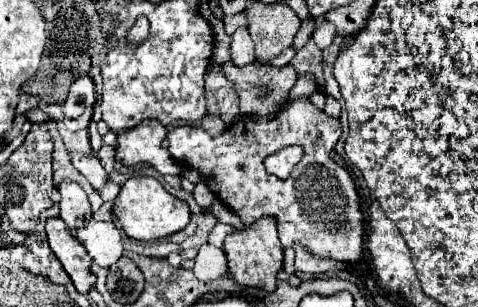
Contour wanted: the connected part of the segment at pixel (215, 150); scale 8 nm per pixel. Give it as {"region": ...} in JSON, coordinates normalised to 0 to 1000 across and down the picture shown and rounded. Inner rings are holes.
{"region":[[[605,319],[584,358],[588,358],[588,365],[579,365],[575,378],[567,378],[567,384],[563,384],[563,378],[550,378],[546,391],[542,391],[542,384],[525,384],[525,378],[504,378],[496,397],[487,397],[487,404],[483,404],[462,443],[454,443],[454,450],[433,443],[433,430],[421,423],[421,417],[370,410],[370,417],[362,417],[362,423],[349,436],[349,463],[354,463],[354,482],[349,482],[349,489],[354,489],[354,502],[358,502],[374,534],[383,534],[383,541],[391,541],[391,547],[416,554],[416,567],[421,567],[425,593],[437,606],[437,619],[441,619],[475,678],[483,678],[483,684],[504,710],[504,723],[508,723],[513,736],[529,730],[529,723],[533,723],[538,710],[546,710],[546,704],[567,704],[567,710],[575,710],[575,717],[584,723],[584,782],[588,782],[588,801],[592,801],[592,808],[613,801],[613,795],[630,795],[630,801],[634,801],[638,814],[646,814],[659,840],[692,840],[692,847],[718,853],[718,860],[751,853],[751,847],[759,840],[759,795],[764,795],[764,788],[759,788],[759,769],[764,769],[764,704],[759,704],[759,684],[755,684],[755,645],[751,645],[751,625],[747,625],[747,612],[743,612],[743,593],[738,593],[734,567],[730,567],[718,541],[701,534],[701,521],[692,515],[692,495],[697,495],[705,456],[713,450],[713,404],[709,404],[709,391],[705,391],[705,384],[692,384],[692,378],[684,378],[676,358],[659,352],[659,345],[646,332],[646,319]],[[609,469],[630,469],[634,489],[638,489],[630,528],[609,554],[609,573],[605,573],[600,586],[584,586],[579,573],[554,560],[550,521],[559,515],[559,489],[584,489],[584,482],[609,476]]]}

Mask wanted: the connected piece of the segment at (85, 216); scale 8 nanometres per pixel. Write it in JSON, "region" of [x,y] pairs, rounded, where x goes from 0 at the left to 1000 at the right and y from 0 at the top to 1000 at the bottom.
{"region":[[[136,593],[123,612],[128,632],[128,710],[140,730],[144,749],[153,743],[174,743],[186,717],[190,717],[190,664],[182,632],[174,625],[174,612],[165,599],[153,593]]]}

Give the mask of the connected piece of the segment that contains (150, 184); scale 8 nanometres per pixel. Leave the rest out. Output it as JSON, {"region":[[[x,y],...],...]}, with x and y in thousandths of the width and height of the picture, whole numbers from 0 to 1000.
{"region":[[[278,573],[278,580],[270,580],[253,606],[253,625],[236,658],[236,697],[253,723],[253,743],[262,749],[262,762],[270,775],[303,782],[303,788],[333,782],[333,775],[345,775],[354,762],[366,762],[366,756],[383,749],[395,730],[395,710],[400,710],[395,671],[383,651],[358,638],[316,573]]]}

